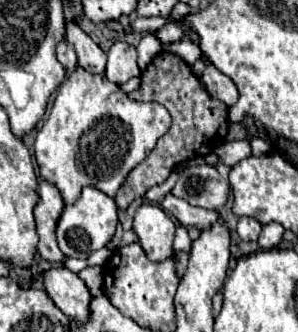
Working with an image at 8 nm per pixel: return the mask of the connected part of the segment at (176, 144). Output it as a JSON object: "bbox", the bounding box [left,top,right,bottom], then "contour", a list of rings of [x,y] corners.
{"bbox":[115,51,229,211],"contour":[[[165,51],[159,53],[151,61],[151,65],[141,73],[141,87],[129,93],[129,97],[135,101],[155,101],[165,105],[165,109],[173,115],[173,127],[167,131],[167,135],[163,135],[157,141],[155,151],[151,151],[147,159],[129,173],[129,177],[117,191],[115,203],[121,211],[125,211],[133,199],[143,197],[147,189],[161,185],[179,163],[189,161],[193,157],[209,155],[215,147],[219,147],[225,141],[229,129],[229,119],[227,119],[229,107],[203,91],[199,79],[193,75],[189,65],[181,57]]]}

